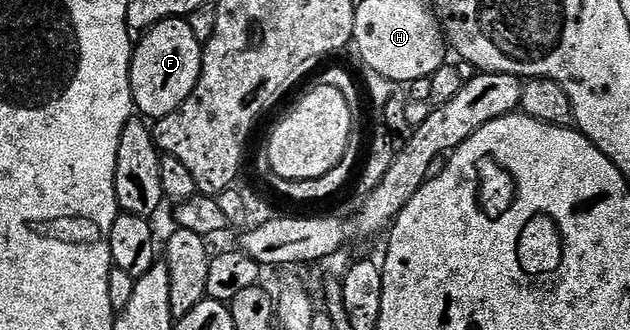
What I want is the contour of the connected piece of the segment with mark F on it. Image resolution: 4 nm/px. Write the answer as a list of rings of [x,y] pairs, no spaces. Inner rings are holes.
[[[187,18],[163,19],[161,23],[155,23],[150,30],[139,36],[132,53],[132,101],[135,110],[141,116],[149,115],[149,120],[152,121],[174,113],[186,101],[186,97],[194,93],[203,64],[204,47],[198,41],[198,37],[194,37]]]

